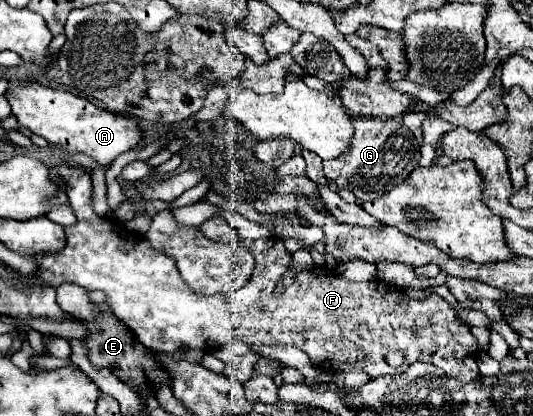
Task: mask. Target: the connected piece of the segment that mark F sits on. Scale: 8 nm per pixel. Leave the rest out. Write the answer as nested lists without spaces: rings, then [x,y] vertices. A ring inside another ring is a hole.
[[[61,164],[61,166],[53,166],[51,174],[61,176],[65,178],[65,182],[69,182],[67,196],[77,222],[71,226],[65,226],[63,250],[53,254],[31,256],[39,264],[39,270],[35,272],[35,276],[41,278],[43,282],[49,282],[49,286],[53,288],[57,288],[59,284],[71,282],[87,290],[103,290],[117,318],[123,320],[137,334],[137,340],[143,342],[149,350],[159,350],[167,354],[175,354],[183,348],[215,352],[219,348],[225,348],[233,340],[241,340],[245,344],[255,344],[255,346],[263,346],[263,344],[295,346],[307,352],[315,368],[327,374],[363,370],[371,378],[375,378],[379,374],[399,374],[407,370],[415,360],[423,360],[443,368],[447,376],[463,384],[469,384],[480,377],[477,366],[479,356],[477,340],[473,338],[471,330],[465,324],[461,324],[461,320],[455,316],[455,310],[435,292],[427,294],[421,300],[413,300],[403,290],[397,290],[381,280],[349,282],[343,276],[339,276],[339,272],[317,266],[311,272],[301,272],[289,290],[285,290],[283,294],[276,294],[275,288],[287,270],[292,254],[283,246],[281,238],[265,238],[265,240],[243,240],[245,246],[255,256],[255,270],[253,270],[251,282],[247,282],[243,288],[231,294],[201,296],[193,290],[187,290],[185,280],[181,278],[173,258],[151,250],[149,244],[141,240],[141,236],[131,236],[129,232],[125,232],[125,228],[119,228],[117,224],[109,224],[107,216],[99,216],[93,210],[93,184],[91,184],[89,172],[75,170],[67,164]],[[389,352],[403,354],[401,366],[391,366],[387,362]]]

